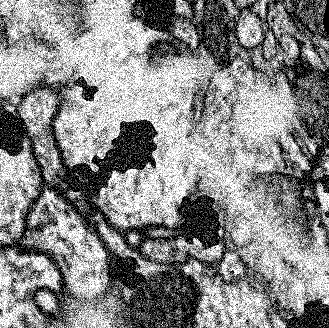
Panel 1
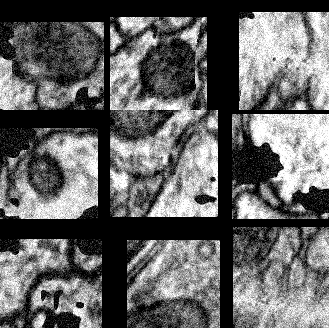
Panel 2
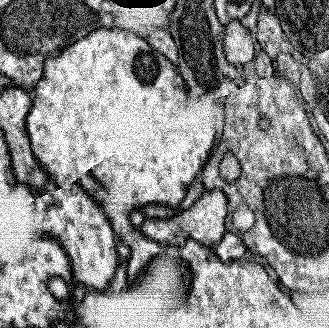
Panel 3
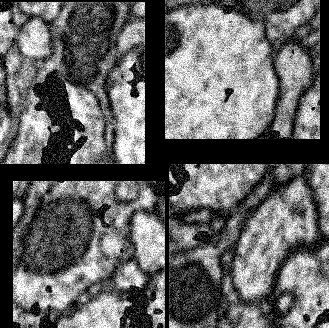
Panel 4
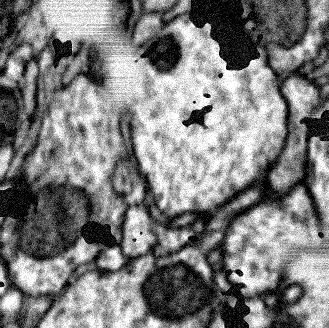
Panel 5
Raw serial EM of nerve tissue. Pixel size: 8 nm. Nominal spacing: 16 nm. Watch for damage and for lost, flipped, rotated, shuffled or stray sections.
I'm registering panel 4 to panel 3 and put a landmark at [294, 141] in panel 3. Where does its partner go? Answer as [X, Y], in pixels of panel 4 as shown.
[35, 145]

